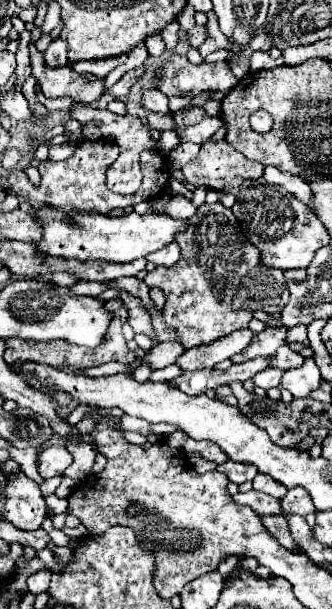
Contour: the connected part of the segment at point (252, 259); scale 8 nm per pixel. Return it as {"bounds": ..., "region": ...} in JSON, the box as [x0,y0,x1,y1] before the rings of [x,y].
{"bounds":[143,201,259,349],"region":[[[219,201],[213,205],[203,203],[189,219],[187,231],[177,235],[175,241],[181,247],[181,259],[171,267],[155,267],[143,281],[149,287],[155,285],[163,289],[167,299],[163,317],[167,325],[177,329],[179,341],[189,349],[215,341],[231,331],[245,329],[253,315],[247,309],[233,309],[233,299],[241,279],[251,267],[259,265],[259,249],[245,239],[231,209],[223,207]]]}

